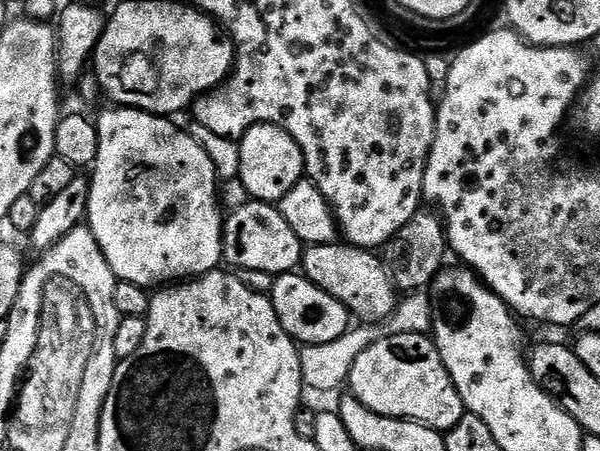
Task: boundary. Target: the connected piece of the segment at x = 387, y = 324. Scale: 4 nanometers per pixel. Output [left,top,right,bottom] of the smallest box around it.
[301,292,433,393]

